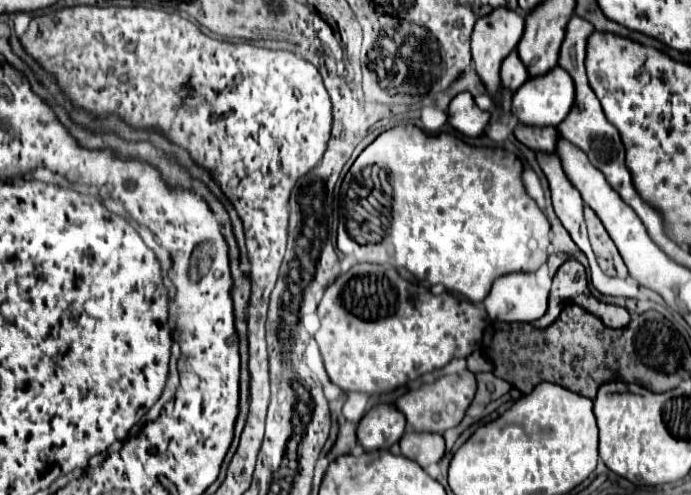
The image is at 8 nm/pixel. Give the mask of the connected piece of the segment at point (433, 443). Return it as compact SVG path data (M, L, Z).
M407 432L401 440L401 454L417 462L421 468L439 462L445 454L445 440L441 434L431 432Z

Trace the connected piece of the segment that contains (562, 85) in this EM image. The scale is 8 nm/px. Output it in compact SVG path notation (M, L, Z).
M555 66L551 74L543 74L543 78L529 78L515 94L513 94L513 114L519 122L527 126L553 126L557 128L559 122L569 114L575 98L575 86L571 76L561 68Z

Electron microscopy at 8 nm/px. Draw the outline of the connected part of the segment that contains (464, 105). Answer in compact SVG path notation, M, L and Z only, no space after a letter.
M461 92L451 100L447 116L449 116L449 124L467 136L481 136L491 118L489 112L483 112L475 104L469 92Z

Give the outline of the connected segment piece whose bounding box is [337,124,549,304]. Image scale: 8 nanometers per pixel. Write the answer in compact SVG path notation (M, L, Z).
M405 124L379 134L375 142L361 152L357 162L373 162L387 170L393 186L391 224L385 238L379 244L373 244L379 254L361 254L361 246L347 234L347 228L339 228L337 248L343 254L355 256L359 262L389 262L397 268L407 268L417 280L443 284L449 292L457 292L475 304L485 300L495 278L509 272L535 272L547 262L549 220L527 194L521 180L523 164L513 152L469 146L453 134L427 134L413 124Z

